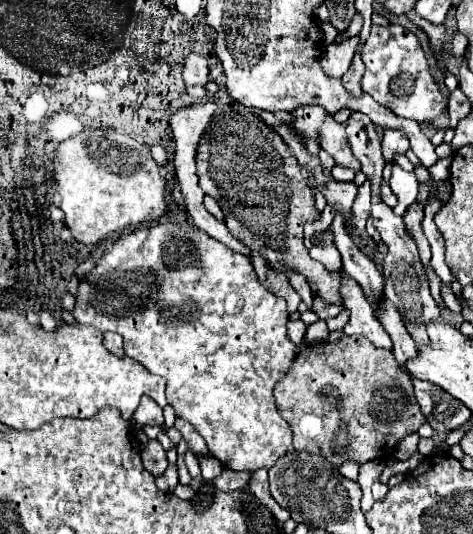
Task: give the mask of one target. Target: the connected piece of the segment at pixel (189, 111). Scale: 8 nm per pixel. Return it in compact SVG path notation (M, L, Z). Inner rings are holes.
M208 101L208 103L192 103L192 105L184 105L184 107L180 107L180 109L170 117L170 129L172 129L172 133L174 133L174 143L176 143L176 149L174 149L176 177L178 177L178 181L180 181L180 187L182 187L184 199L186 199L186 207L188 207L188 215L192 217L194 225L200 227L202 231L206 231L208 235L216 237L218 241L226 241L226 245L228 245L230 249L248 255L250 249L244 247L244 245L240 245L240 243L238 243L238 247L234 247L234 245L236 245L236 239L230 235L230 231L226 229L226 225L224 225L222 221L216 221L216 219L204 209L204 205L202 205L202 197L204 197L204 193L202 193L200 187L198 187L198 179L196 179L196 171L194 171L194 169L196 169L194 153L196 153L198 139L202 137L204 129L210 125L210 119L212 119L214 111L216 111L216 103L212 103L212 101Z

